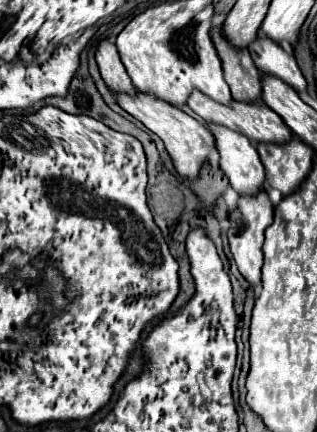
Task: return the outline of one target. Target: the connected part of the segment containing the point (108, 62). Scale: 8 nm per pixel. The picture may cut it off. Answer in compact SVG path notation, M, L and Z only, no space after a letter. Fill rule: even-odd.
M108 38L98 44L96 64L98 64L98 68L100 68L102 80L106 82L106 86L108 86L112 92L128 92L128 94L134 94L134 92L136 92L134 84L130 82L130 78L128 78L128 74L126 74L126 68L124 68L122 62L120 62L116 44L110 42Z

